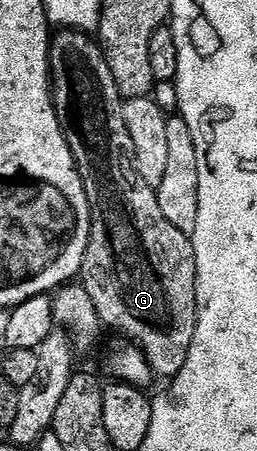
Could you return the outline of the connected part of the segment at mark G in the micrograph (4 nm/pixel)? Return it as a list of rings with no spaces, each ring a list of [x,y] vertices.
[[[59,30],[51,37],[51,87],[53,89],[53,107],[59,116],[61,130],[67,135],[67,146],[70,148],[75,166],[80,178],[83,179],[83,195],[86,196],[91,207],[91,233],[89,234],[89,246],[83,251],[83,267],[81,269],[81,285],[91,297],[96,314],[104,325],[107,324],[115,332],[120,332],[124,336],[124,341],[130,342],[139,351],[145,354],[149,362],[152,373],[156,377],[167,376],[174,378],[185,362],[189,358],[189,346],[193,346],[193,334],[197,330],[197,318],[199,317],[199,307],[197,306],[197,258],[191,245],[191,237],[186,236],[181,230],[173,226],[165,214],[161,214],[159,205],[159,194],[154,187],[151,188],[143,181],[144,173],[135,169],[135,160],[131,155],[136,155],[137,148],[133,138],[129,134],[129,126],[125,126],[123,117],[123,105],[125,103],[117,90],[117,82],[113,78],[113,70],[109,70],[107,57],[103,55],[103,49],[86,32],[76,32],[74,30]]]

